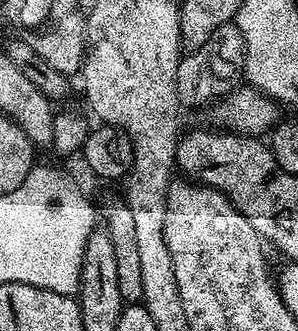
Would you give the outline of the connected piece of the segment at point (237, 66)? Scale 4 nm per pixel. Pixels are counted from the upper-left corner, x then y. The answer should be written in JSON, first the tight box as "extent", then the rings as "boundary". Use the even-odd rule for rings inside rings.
{"extent":[177,23,245,106],"boundary":[[[235,23],[215,27],[211,39],[203,47],[190,49],[182,56],[177,68],[177,100],[182,106],[205,105],[224,98],[242,84],[245,76],[245,44]]]}

